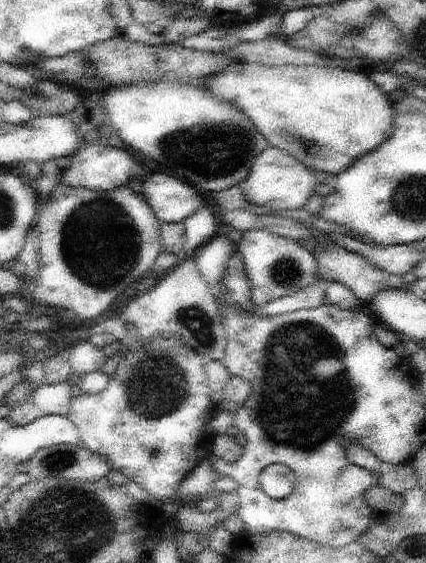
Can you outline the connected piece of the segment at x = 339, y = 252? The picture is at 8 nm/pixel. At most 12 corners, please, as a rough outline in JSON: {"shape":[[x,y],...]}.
{"shape":[[314,229],[325,278],[355,292],[365,304],[377,292],[410,289],[399,274]]}

